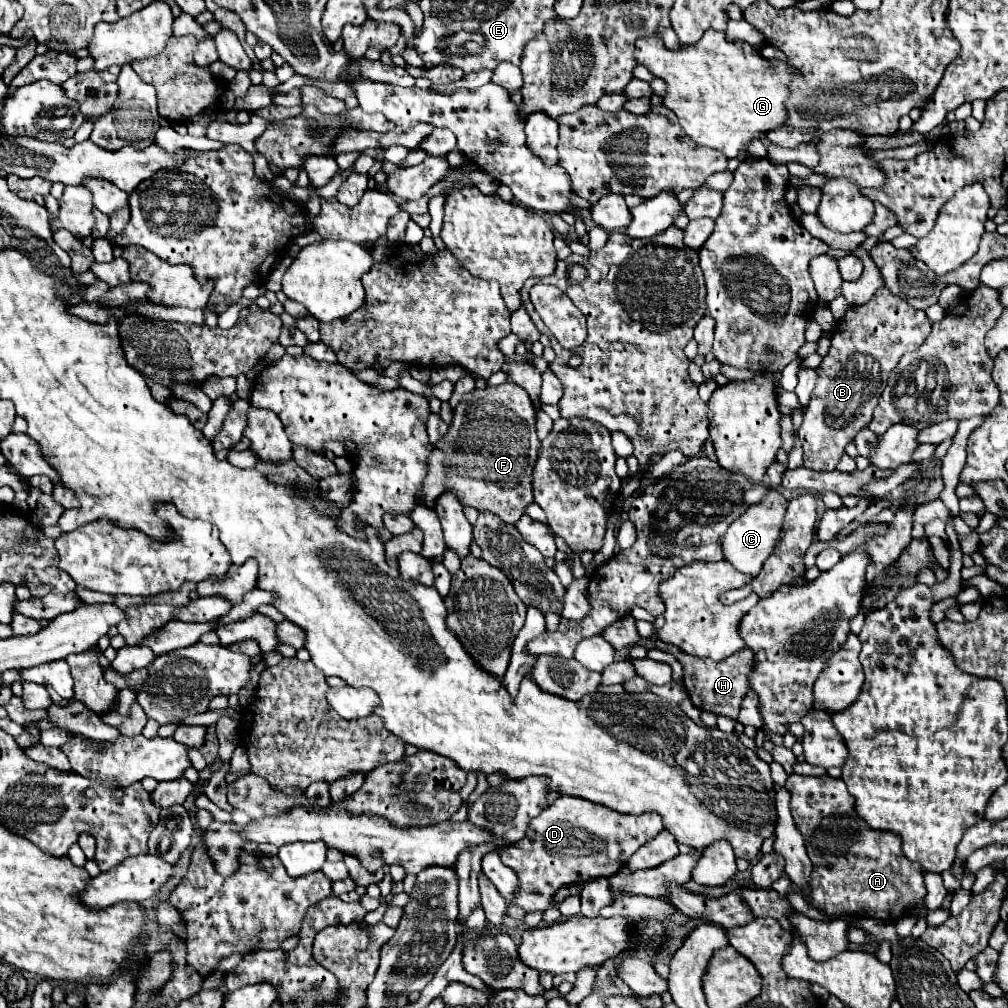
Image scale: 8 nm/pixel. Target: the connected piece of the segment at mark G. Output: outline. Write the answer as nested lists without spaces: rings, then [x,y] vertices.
[[[707,30],[699,44],[681,46],[677,52],[667,50],[655,36],[639,38],[635,42],[635,58],[667,82],[663,104],[679,116],[687,136],[701,146],[723,152],[727,158],[747,152],[751,140],[763,138],[767,130],[783,126],[789,118],[785,102],[789,84],[799,70],[787,62],[763,58],[751,46],[729,44],[723,32]]]

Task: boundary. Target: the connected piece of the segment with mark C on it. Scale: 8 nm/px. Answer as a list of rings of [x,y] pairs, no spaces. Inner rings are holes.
[[[770,489],[767,496],[747,508],[747,512],[743,512],[743,516],[739,516],[731,528],[727,530],[727,534],[723,536],[723,552],[725,552],[725,560],[729,560],[739,572],[757,576],[759,570],[763,568],[763,562],[775,552],[777,544],[783,538],[783,520],[785,520],[785,512],[787,512],[788,501],[781,498],[781,494]]]

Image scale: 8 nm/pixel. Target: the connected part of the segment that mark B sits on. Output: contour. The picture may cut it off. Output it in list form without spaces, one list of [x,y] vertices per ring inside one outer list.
[[[879,288],[867,304],[847,310],[833,332],[827,356],[817,368],[819,380],[803,412],[803,424],[797,434],[803,444],[803,466],[817,472],[835,470],[845,446],[871,422],[891,370],[899,364],[903,354],[915,352],[929,332],[931,322],[927,314],[907,306],[897,312],[897,296],[891,296],[885,288]]]

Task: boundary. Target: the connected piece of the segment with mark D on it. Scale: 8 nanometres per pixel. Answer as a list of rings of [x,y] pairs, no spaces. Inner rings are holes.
[[[559,796],[529,824],[525,838],[499,852],[499,856],[503,864],[513,868],[519,876],[521,888],[515,904],[525,912],[547,910],[551,906],[551,896],[559,886],[583,884],[599,876],[613,876],[641,844],[655,838],[661,830],[663,824],[655,812],[621,814],[591,800]]]

